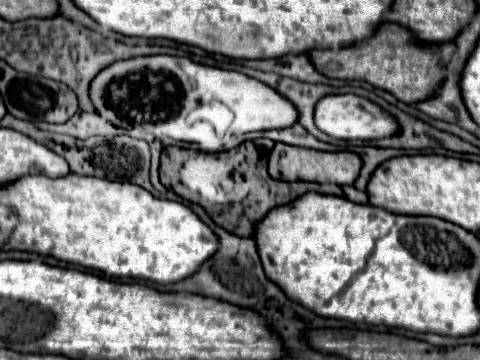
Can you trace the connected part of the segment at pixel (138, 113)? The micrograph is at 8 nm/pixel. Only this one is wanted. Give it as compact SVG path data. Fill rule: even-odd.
M140 56L140 58L120 60L104 68L92 80L90 98L92 98L92 104L96 106L96 112L118 128L140 128L160 138L170 136L174 140L192 142L192 144L198 144L200 150L204 152L218 152L230 140L246 132L282 130L282 128L294 126L298 120L296 106L286 96L266 86L264 82L250 78L242 72L202 66L188 58L178 58L178 56Z

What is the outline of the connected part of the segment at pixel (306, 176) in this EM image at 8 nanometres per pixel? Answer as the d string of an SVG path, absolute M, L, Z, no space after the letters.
M278 142L268 156L268 174L276 180L286 180L286 182L306 180L306 182L318 182L318 184L332 182L332 184L344 186L344 184L354 184L360 168L362 168L362 160L354 152L320 152L312 148L282 144L282 142Z

